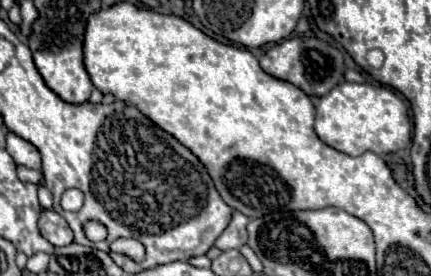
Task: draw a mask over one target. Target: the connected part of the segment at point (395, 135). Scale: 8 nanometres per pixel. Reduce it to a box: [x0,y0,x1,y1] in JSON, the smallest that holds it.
[315,82,411,156]

